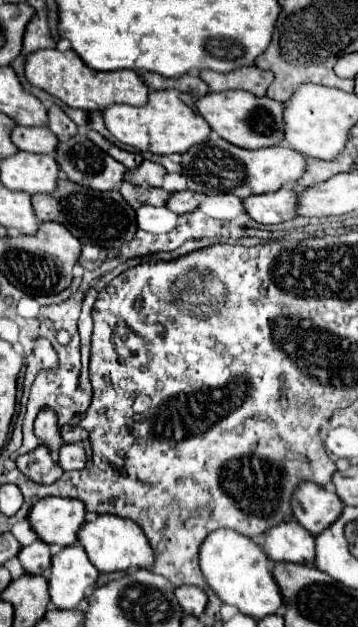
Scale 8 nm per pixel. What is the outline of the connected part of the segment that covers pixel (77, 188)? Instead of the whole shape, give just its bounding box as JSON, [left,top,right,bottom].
[32,179,138,249]

